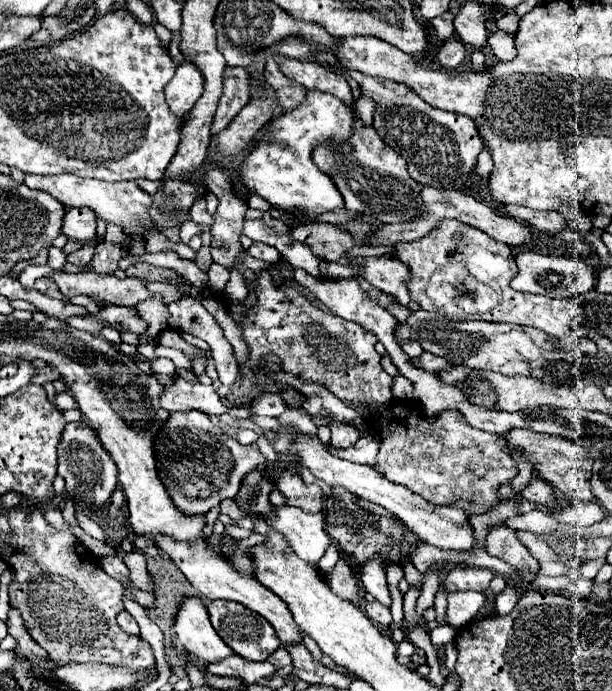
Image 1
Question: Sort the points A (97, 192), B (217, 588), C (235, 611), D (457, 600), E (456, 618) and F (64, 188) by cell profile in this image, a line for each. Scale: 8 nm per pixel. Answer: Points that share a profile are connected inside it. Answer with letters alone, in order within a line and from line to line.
A F
B
C
D E

